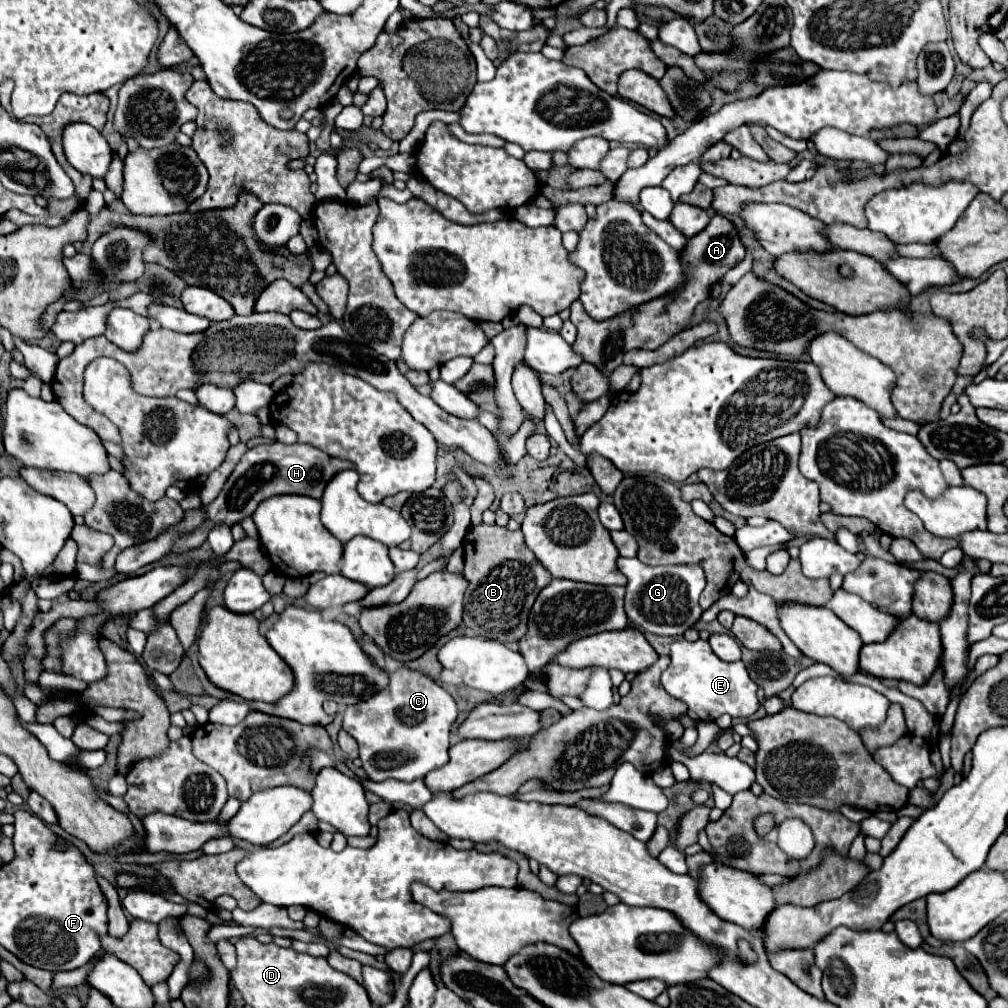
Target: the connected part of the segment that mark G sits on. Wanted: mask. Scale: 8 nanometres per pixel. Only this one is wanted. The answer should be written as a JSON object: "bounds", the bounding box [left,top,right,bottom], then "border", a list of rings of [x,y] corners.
{"bounds":[618,558,704,636],"border":[[[618,558],[618,568],[628,578],[624,610],[638,628],[658,636],[682,636],[688,628],[694,628],[702,616],[698,604],[704,590],[704,570],[698,564],[680,566],[648,566],[638,558]]]}

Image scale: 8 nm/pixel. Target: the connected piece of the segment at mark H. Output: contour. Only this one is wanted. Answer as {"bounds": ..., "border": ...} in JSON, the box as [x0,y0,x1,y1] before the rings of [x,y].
{"bounds":[170,442,352,554],"border":[[[282,442],[260,444],[242,456],[238,466],[230,474],[230,478],[226,480],[222,492],[218,494],[218,498],[208,506],[202,506],[202,510],[206,514],[204,522],[196,530],[180,532],[174,538],[170,554],[180,554],[180,552],[200,548],[206,542],[208,530],[212,530],[212,526],[224,524],[224,526],[232,528],[234,524],[252,516],[256,506],[264,498],[272,498],[272,496],[280,496],[280,494],[300,494],[300,496],[312,496],[312,498],[320,500],[324,486],[334,478],[334,474],[338,474],[340,470],[350,470],[350,468],[352,468],[352,462],[332,458],[312,446],[282,444]]]}

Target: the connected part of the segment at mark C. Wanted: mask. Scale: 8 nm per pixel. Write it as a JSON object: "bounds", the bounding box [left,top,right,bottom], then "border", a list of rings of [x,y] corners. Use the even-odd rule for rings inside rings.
{"bounds":[342,668,458,782],"border":[[[410,668],[390,672],[388,686],[344,712],[342,728],[358,742],[364,770],[374,782],[388,778],[412,782],[448,762],[450,728],[458,718],[454,698],[432,678]]]}

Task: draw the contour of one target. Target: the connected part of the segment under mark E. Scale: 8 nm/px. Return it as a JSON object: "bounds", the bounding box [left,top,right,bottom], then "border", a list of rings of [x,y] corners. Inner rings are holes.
{"bounds":[662,640,758,720],"border":[[[674,640],[670,650],[672,662],[662,674],[662,686],[668,694],[682,700],[690,712],[696,712],[700,720],[716,720],[722,714],[730,714],[732,718],[748,718],[758,710],[758,684],[748,676],[742,660],[732,664],[720,660],[704,640]]]}

